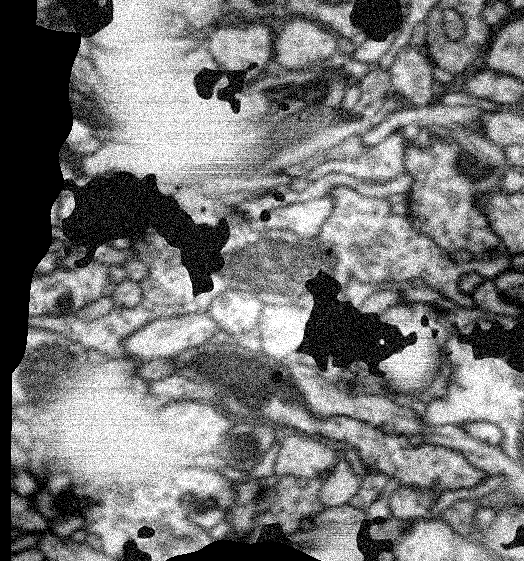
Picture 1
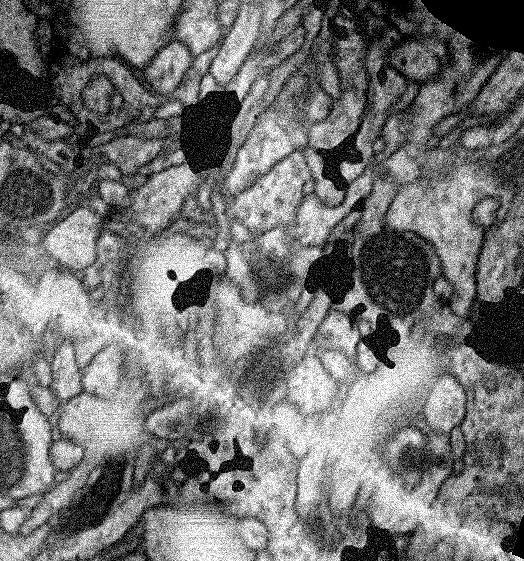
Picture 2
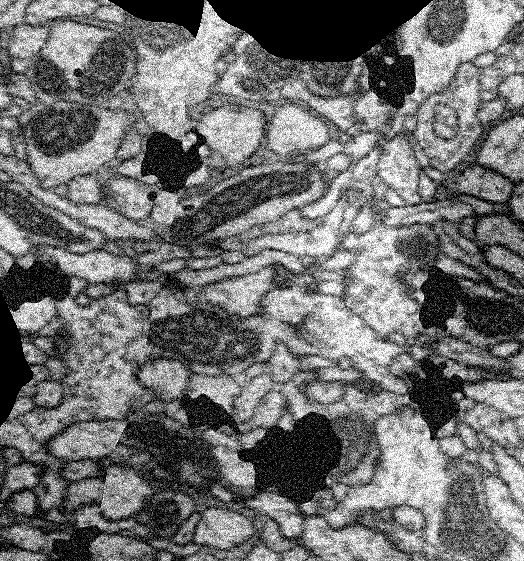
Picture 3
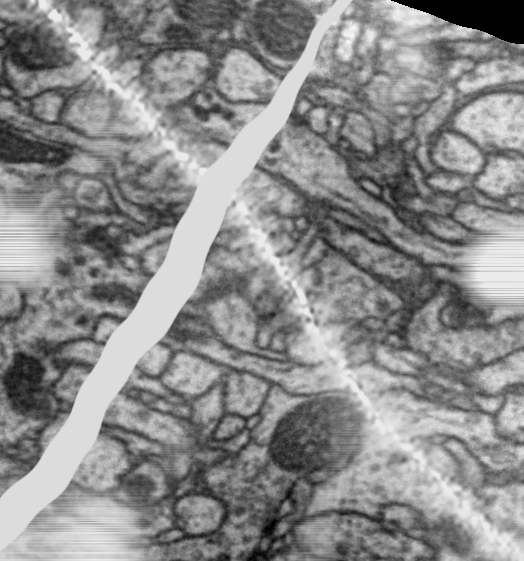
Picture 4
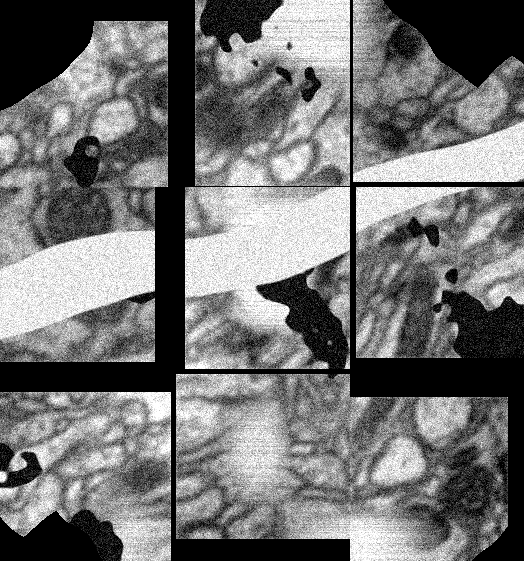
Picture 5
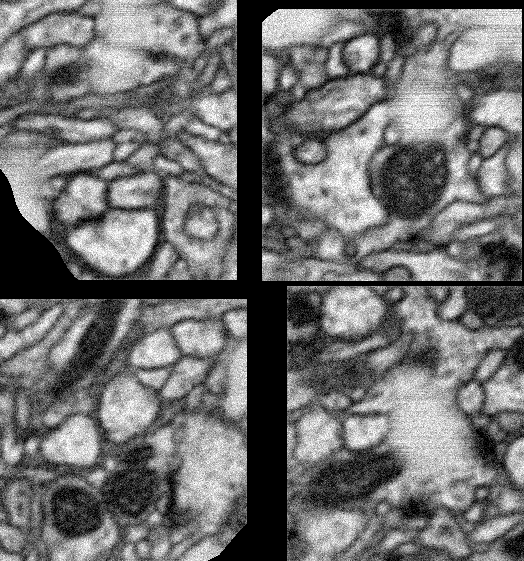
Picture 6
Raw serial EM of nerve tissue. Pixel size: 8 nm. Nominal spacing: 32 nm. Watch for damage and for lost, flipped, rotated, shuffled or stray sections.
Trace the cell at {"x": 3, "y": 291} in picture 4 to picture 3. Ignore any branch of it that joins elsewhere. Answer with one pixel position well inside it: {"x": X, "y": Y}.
{"x": 49, "y": 394}

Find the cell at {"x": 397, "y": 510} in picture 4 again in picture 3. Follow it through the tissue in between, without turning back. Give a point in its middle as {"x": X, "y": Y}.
{"x": 409, "y": 519}

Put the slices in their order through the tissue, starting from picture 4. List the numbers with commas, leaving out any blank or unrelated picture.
4, 2, 6, 5, 3, 1

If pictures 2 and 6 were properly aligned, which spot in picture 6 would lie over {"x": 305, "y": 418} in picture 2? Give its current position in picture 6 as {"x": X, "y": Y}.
{"x": 343, "y": 421}

